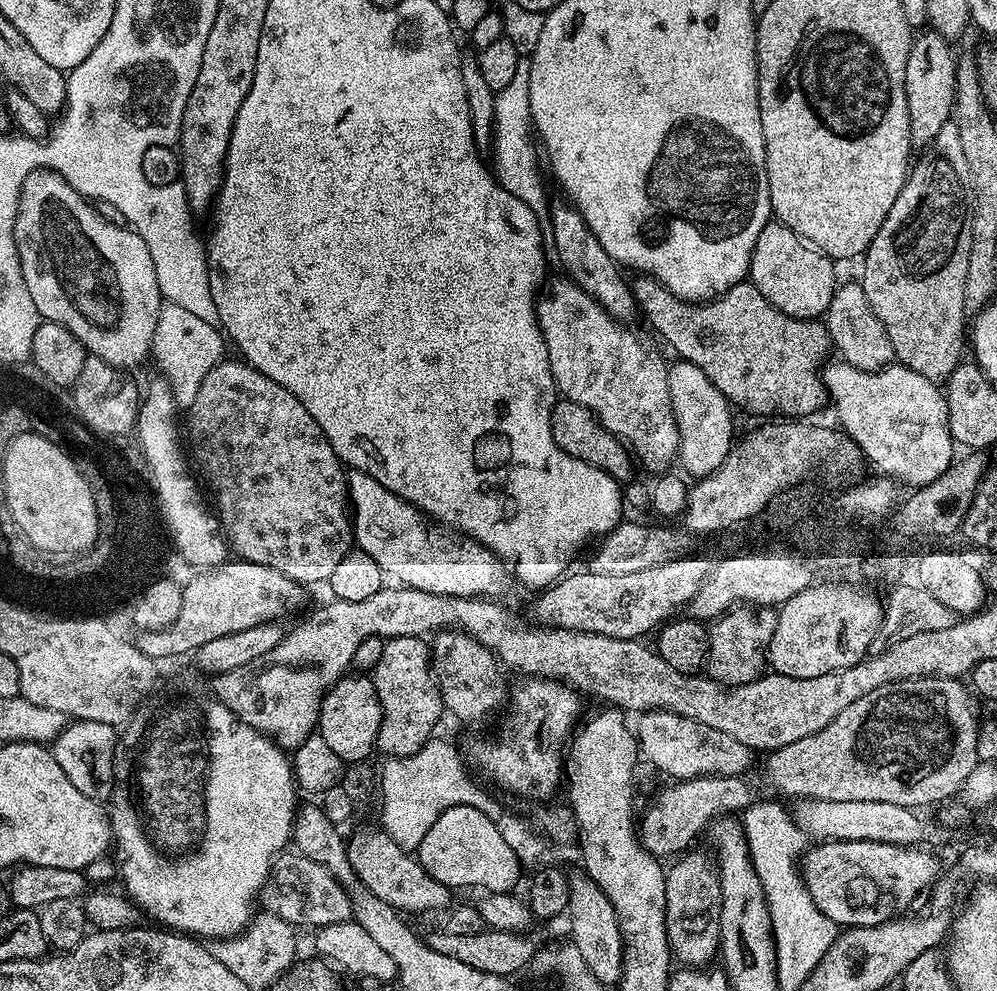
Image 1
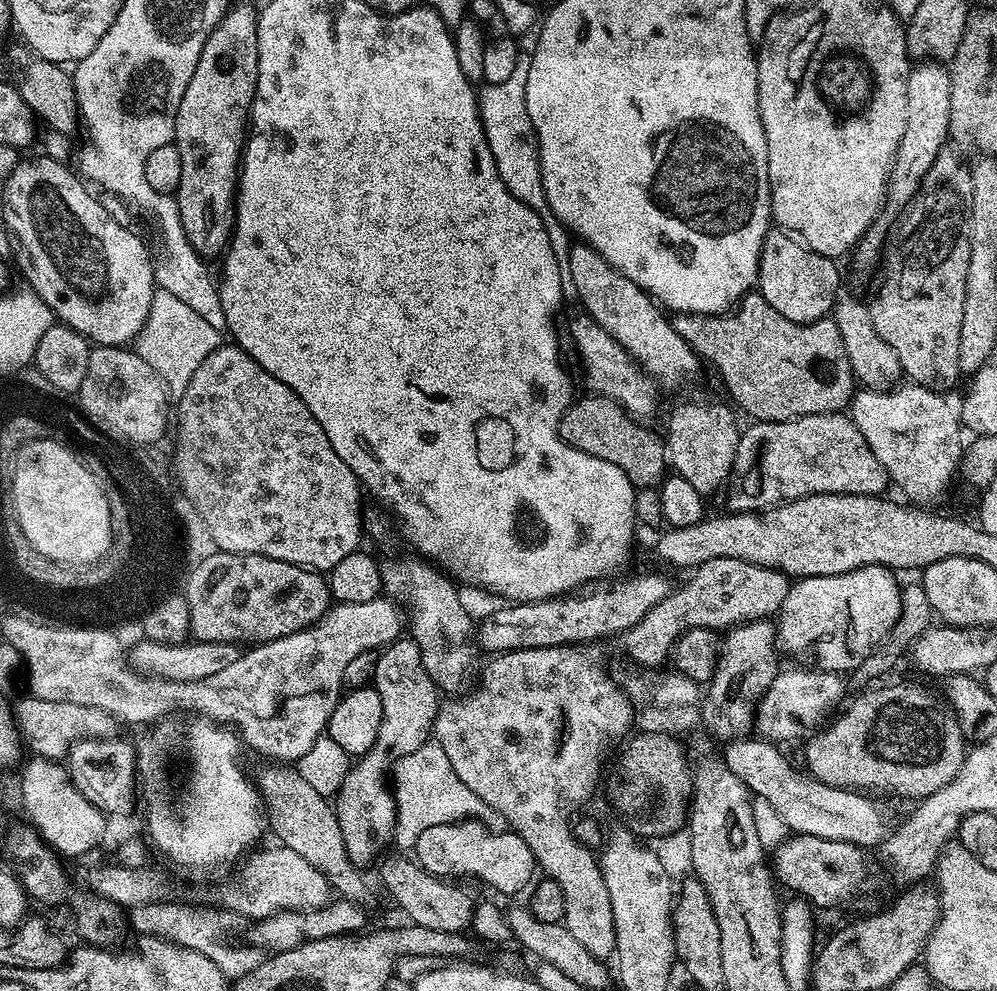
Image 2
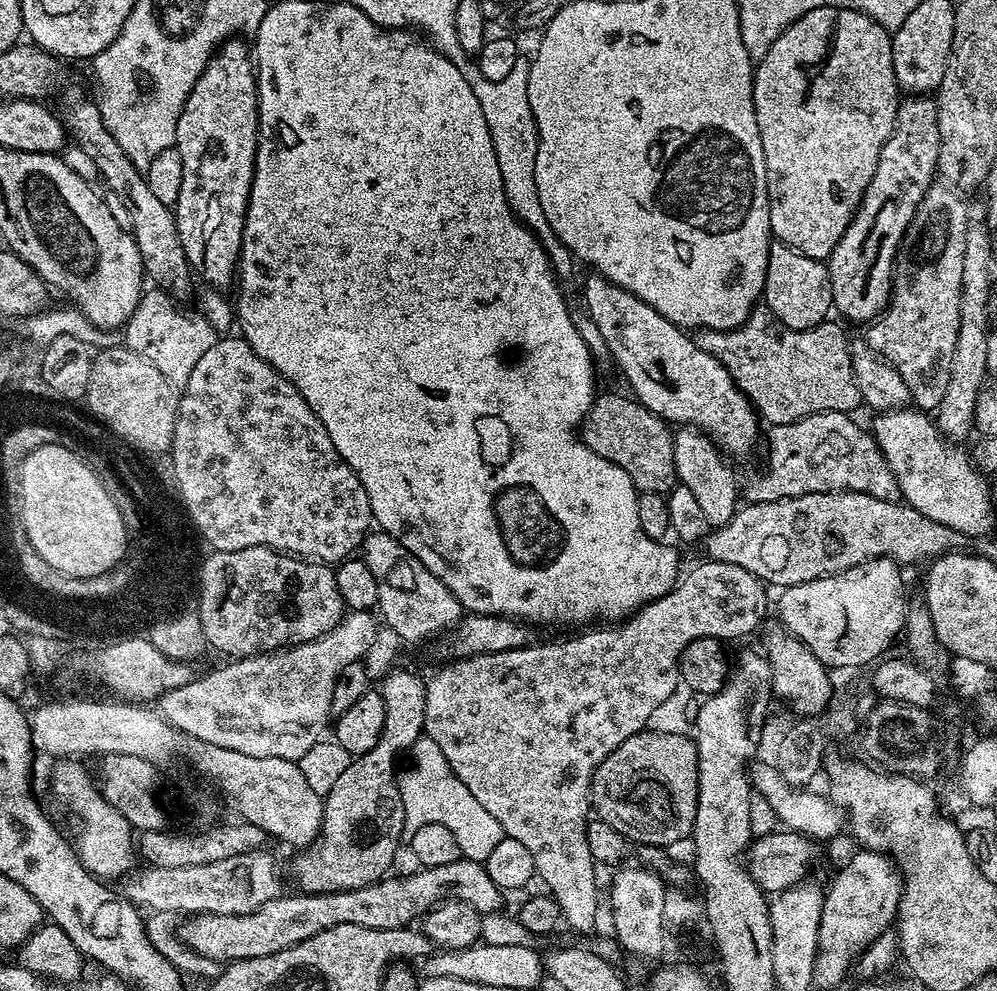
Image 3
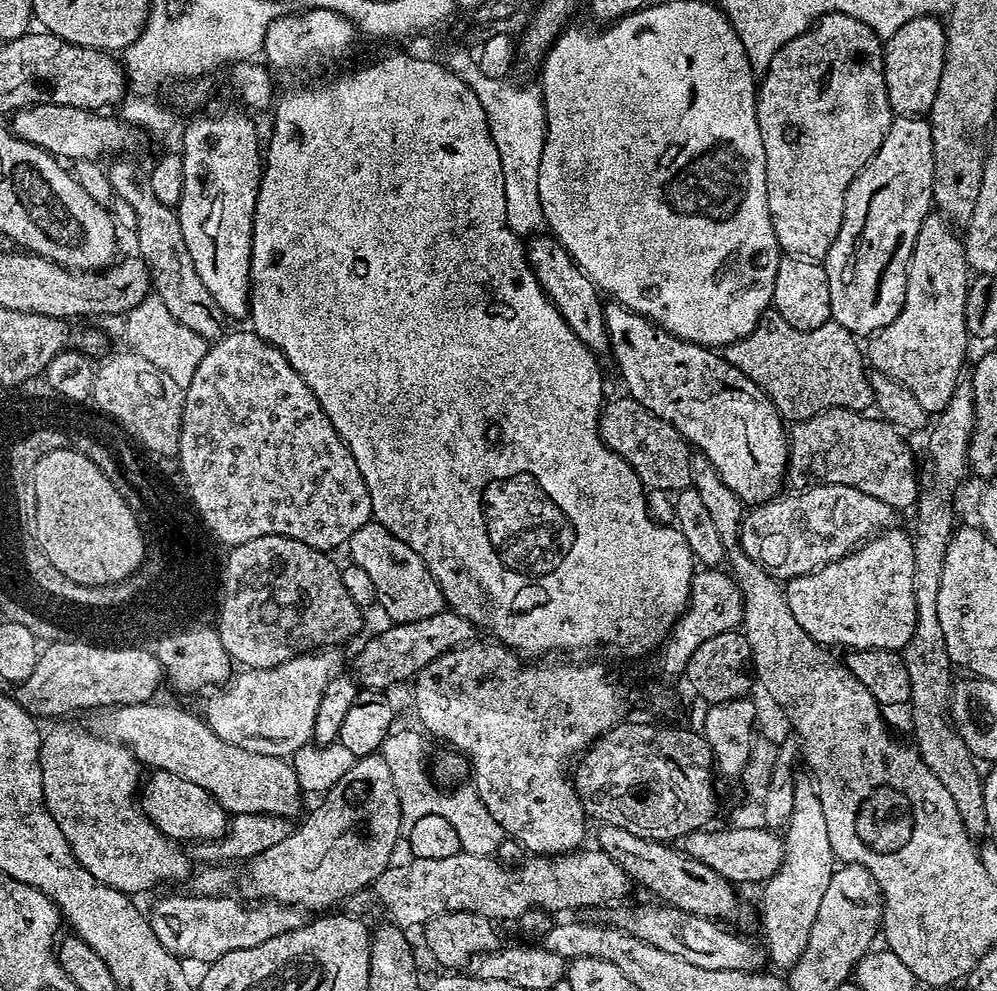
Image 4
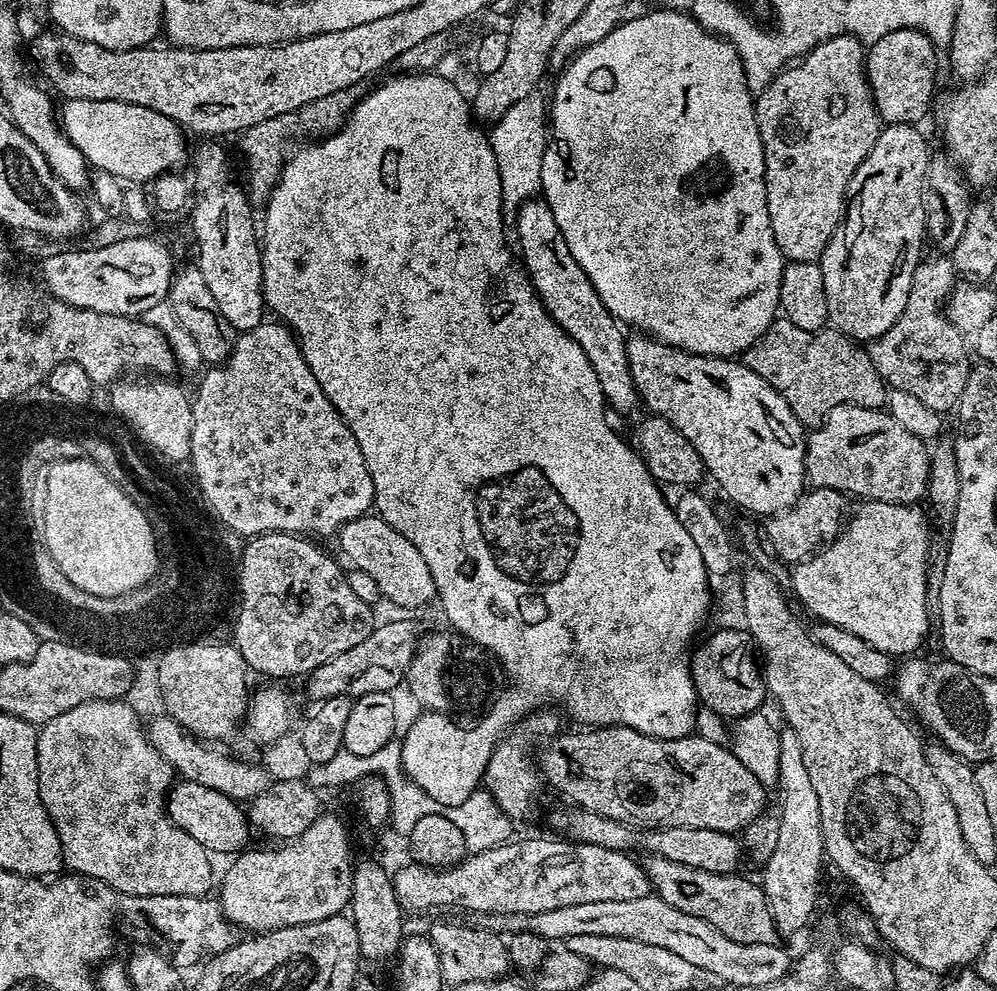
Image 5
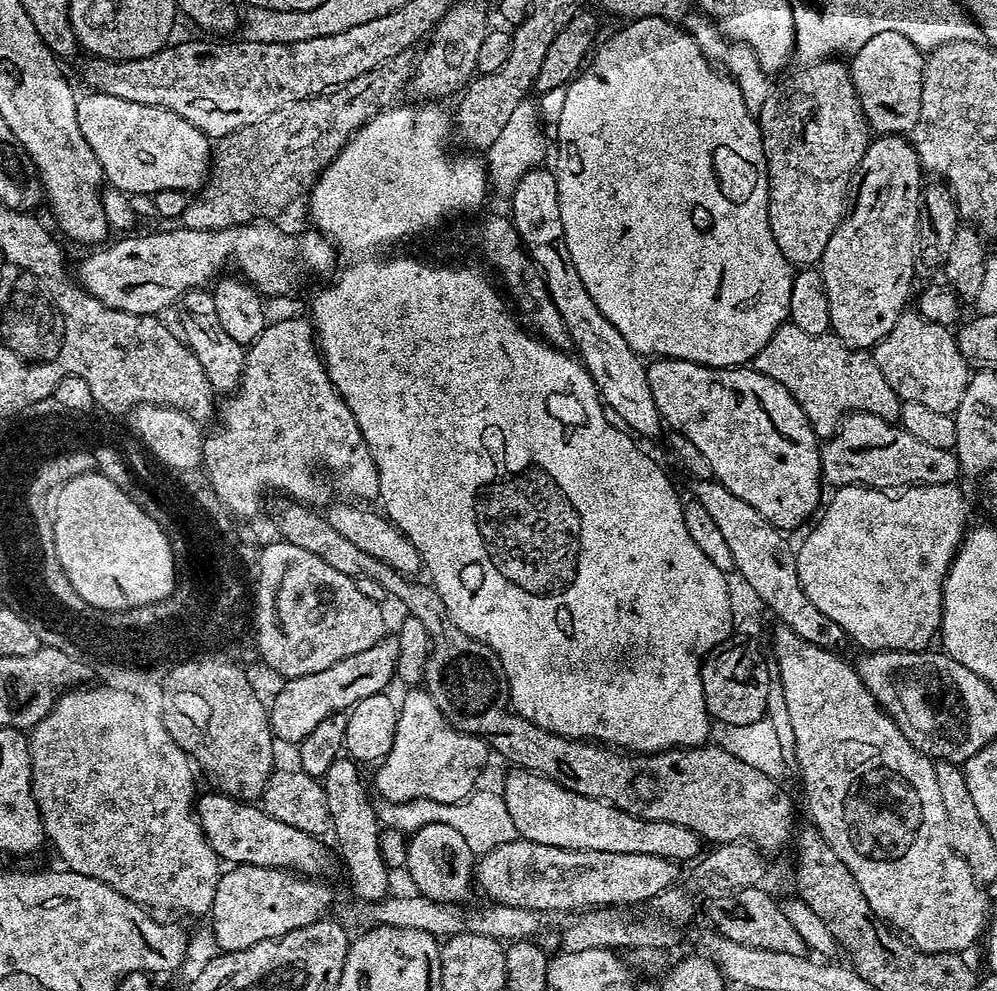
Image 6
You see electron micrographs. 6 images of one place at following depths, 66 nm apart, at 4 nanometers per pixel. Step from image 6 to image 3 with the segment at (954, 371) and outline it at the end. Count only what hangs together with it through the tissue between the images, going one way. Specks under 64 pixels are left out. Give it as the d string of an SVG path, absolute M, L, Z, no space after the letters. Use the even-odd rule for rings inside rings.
M934 182L928 188L927 194L922 198L910 226L900 243L900 251L896 254L896 267L892 280L892 298L887 308L867 325L868 336L866 342L874 349L887 364L894 366L898 374L902 374L902 382L912 395L911 403L922 410L939 409L942 398L946 398L946 386L950 383L950 366L954 362L954 348L958 346L958 330L960 329L960 299L962 298L962 258L966 258L966 230L968 229L968 209L969 205L964 204L965 197L957 189L947 182Z

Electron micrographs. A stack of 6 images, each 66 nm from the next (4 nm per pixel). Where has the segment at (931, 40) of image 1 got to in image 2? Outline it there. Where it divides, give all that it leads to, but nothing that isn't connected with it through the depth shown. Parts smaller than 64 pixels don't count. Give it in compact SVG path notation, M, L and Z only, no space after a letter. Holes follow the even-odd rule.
M920 62L908 74L908 89L906 90L906 114L902 138L898 142L896 157L892 160L892 170L888 174L888 190L886 204L890 209L902 210L911 202L912 195L926 170L934 162L934 158L945 147L949 139L950 126L950 82L948 68L940 62Z

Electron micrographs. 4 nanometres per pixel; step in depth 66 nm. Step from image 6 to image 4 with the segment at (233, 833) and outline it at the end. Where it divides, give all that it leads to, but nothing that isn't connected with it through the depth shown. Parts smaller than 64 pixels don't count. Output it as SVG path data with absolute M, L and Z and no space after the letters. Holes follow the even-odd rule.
M156 770L151 775L142 784L142 807L144 814L163 835L175 842L197 842L218 839L227 831L229 813L210 793L202 790L202 786L186 782L186 778L178 778L178 774L169 772Z

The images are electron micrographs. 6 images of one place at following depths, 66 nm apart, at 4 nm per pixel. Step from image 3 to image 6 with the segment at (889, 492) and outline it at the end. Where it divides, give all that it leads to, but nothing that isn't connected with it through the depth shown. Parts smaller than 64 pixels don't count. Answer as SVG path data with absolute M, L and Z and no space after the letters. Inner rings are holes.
M849 412L840 421L835 432L827 437L820 446L820 475L832 486L841 484L867 484L869 488L900 490L914 484L944 484L952 482L961 475L960 460L955 451L929 446L919 438L914 438L901 428L899 423L883 420L869 412Z

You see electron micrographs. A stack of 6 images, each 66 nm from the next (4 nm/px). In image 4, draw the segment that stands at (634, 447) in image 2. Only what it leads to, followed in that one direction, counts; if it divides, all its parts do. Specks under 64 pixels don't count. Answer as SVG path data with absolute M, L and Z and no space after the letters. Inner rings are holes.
M609 399L601 408L597 428L604 444L638 474L645 489L676 494L692 486L691 445L676 427L646 410L636 399Z

